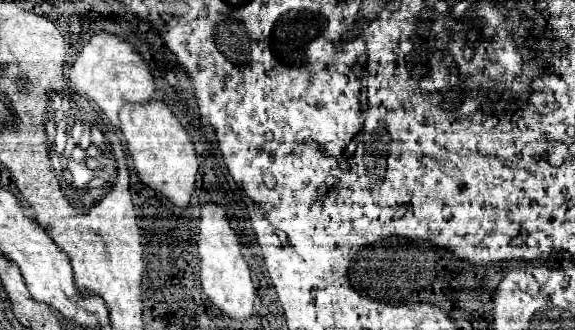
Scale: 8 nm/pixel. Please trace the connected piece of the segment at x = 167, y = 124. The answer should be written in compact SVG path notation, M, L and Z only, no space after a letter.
M151 100L149 104L125 104L119 112L119 120L141 182L155 192L169 196L173 204L183 206L183 200L187 202L195 192L195 180L191 180L191 176L197 176L199 166L189 132L161 100Z

